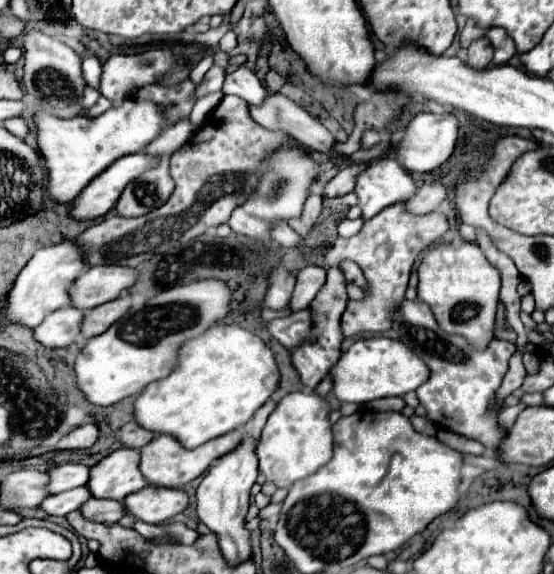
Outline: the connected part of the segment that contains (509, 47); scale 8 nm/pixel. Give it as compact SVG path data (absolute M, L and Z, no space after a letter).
M490 28L486 32L486 38L494 46L494 60L492 60L494 64L506 64L516 54L516 44L506 34L506 30L502 30L502 28Z

